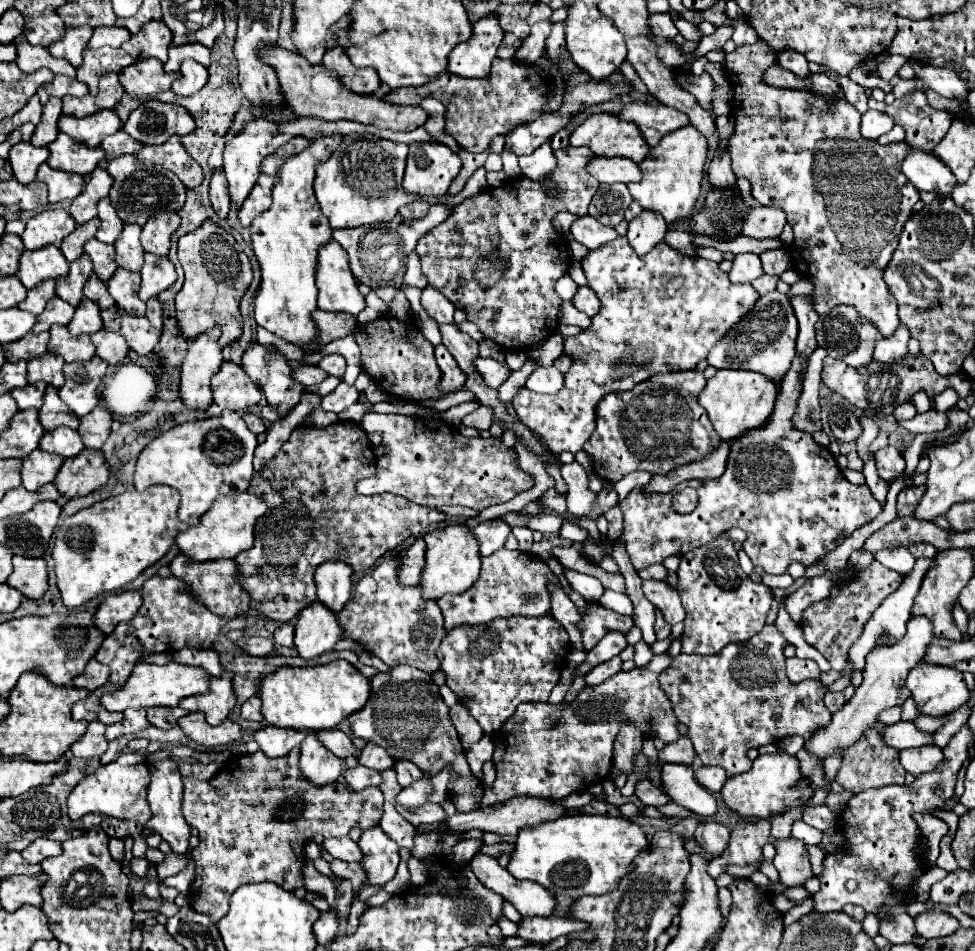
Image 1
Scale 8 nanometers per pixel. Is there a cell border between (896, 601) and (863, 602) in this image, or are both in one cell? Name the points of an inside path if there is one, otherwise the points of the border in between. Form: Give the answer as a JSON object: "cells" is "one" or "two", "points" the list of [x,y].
{"cells":"two","points":[[856,641],[863,633],[865,624],[871,619],[873,612],[879,608],[881,602],[891,592],[895,592],[899,588],[903,583],[904,577]]}

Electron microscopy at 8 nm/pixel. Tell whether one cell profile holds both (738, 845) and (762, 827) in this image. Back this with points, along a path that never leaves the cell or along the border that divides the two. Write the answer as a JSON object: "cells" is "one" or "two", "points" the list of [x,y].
{"cells":"one","points":[[745,842]]}

